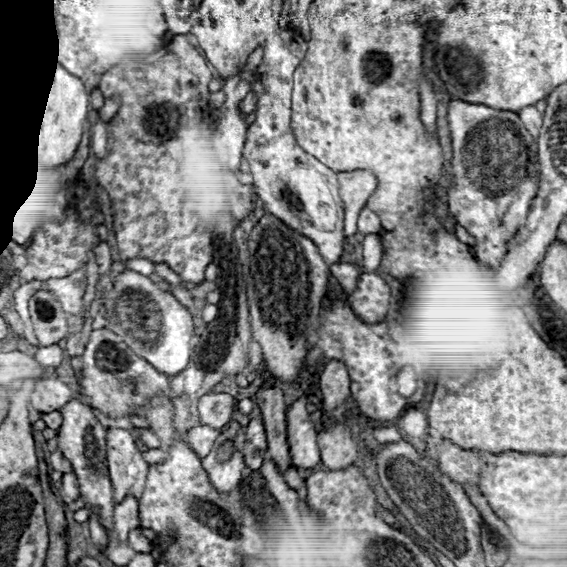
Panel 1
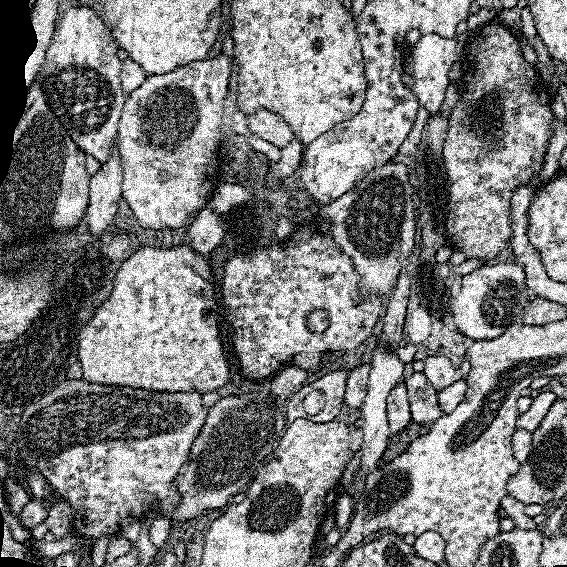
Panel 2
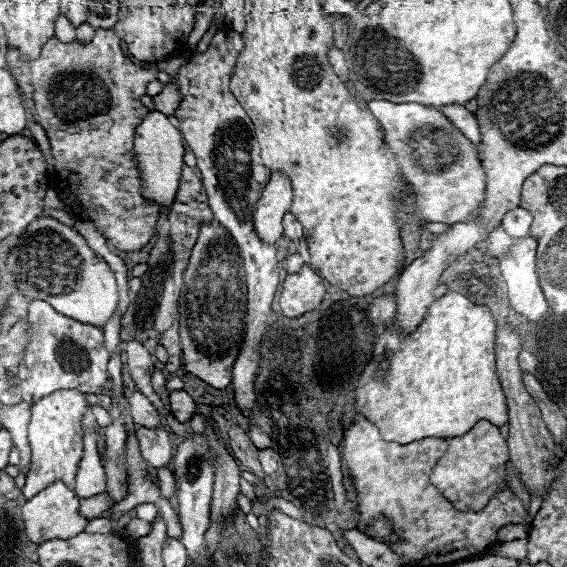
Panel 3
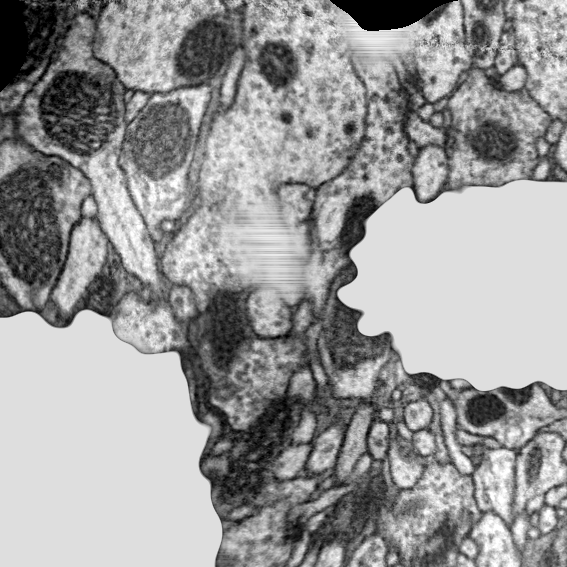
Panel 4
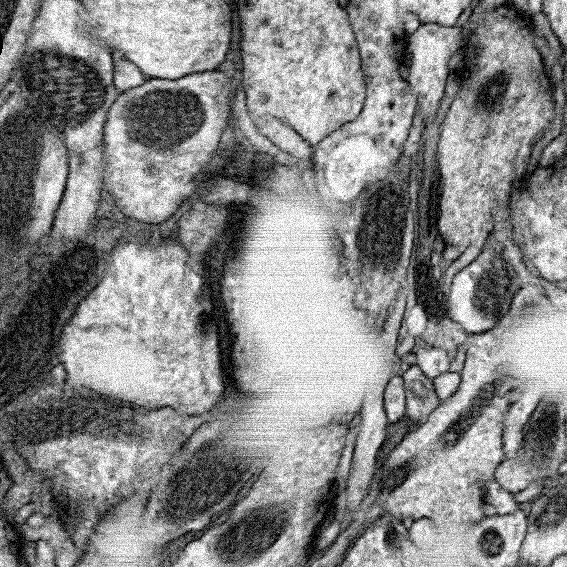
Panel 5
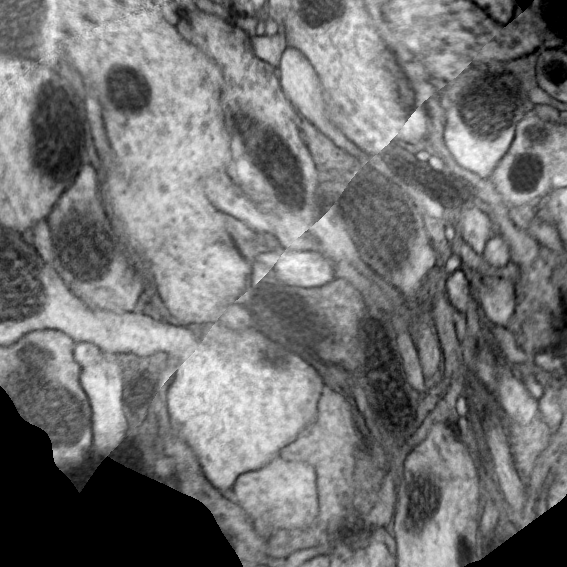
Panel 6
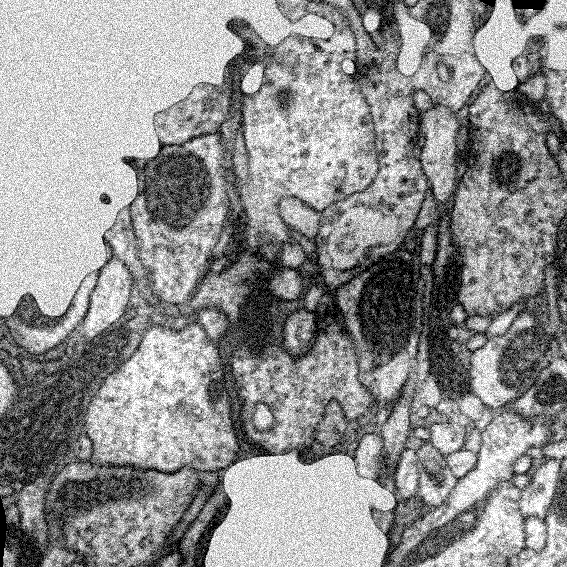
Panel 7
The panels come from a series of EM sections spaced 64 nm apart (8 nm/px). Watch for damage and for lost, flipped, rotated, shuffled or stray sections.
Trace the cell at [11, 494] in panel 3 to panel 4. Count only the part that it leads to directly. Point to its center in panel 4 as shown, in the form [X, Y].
[548, 516]

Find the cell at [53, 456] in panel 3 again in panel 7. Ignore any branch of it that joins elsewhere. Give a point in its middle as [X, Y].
[536, 499]

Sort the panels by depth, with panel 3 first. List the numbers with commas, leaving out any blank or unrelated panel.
3, 6, 4, 1, 7, 5, 2

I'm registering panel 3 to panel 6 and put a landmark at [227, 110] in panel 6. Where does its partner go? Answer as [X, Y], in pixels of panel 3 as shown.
[241, 120]

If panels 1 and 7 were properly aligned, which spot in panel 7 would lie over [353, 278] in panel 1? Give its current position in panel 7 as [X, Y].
[315, 316]

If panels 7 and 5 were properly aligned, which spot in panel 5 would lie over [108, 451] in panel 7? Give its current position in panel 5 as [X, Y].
[82, 382]

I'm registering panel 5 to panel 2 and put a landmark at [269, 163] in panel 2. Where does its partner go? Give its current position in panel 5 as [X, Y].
[277, 164]

